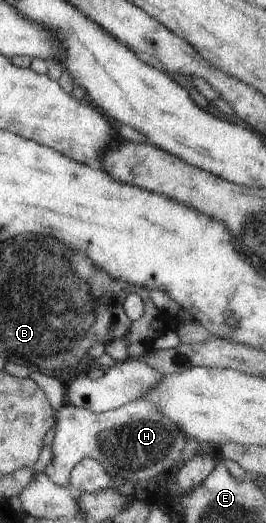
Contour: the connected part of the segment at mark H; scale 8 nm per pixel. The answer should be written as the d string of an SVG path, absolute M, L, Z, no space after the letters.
M144 398L105 412L93 412L65 403L56 411L56 424L51 444L53 461L44 473L52 483L65 488L70 485L71 471L84 458L98 460L110 476L141 483L185 463L182 453L188 438L182 428L166 417L156 404Z

